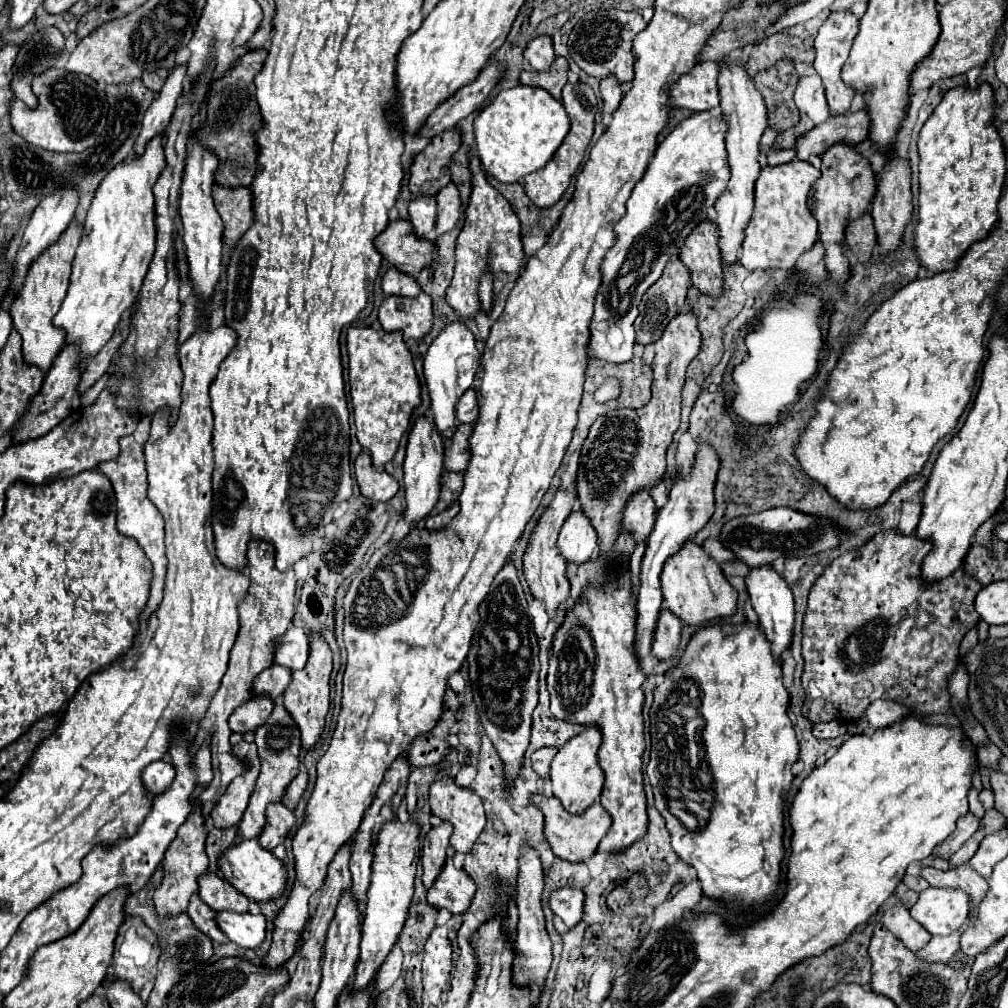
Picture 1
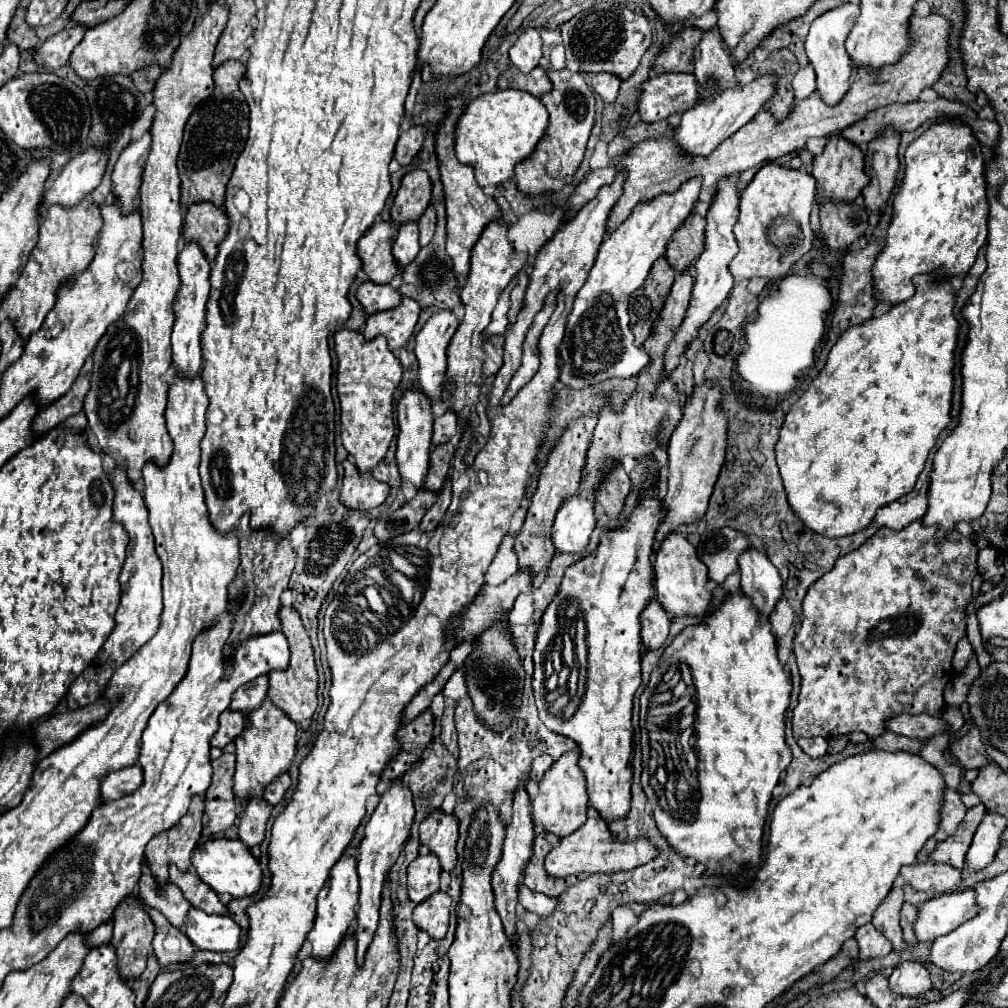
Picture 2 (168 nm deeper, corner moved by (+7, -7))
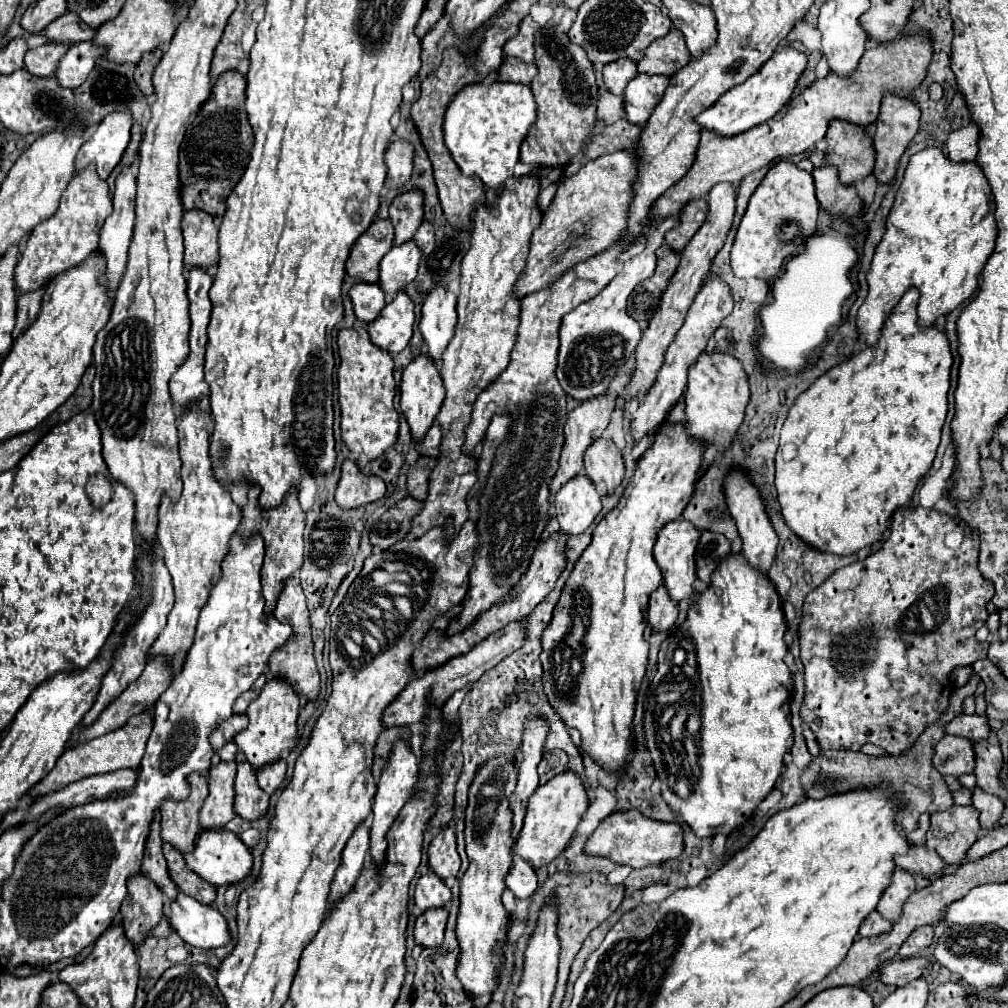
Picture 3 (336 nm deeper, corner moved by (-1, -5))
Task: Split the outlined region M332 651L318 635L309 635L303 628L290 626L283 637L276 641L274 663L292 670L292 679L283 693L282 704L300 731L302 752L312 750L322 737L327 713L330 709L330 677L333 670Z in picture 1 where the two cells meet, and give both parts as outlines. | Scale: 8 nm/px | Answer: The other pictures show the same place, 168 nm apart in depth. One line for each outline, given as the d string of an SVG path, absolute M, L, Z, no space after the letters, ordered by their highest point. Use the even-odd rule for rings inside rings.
M290 626L283 637L276 641L274 663L287 666L292 671L303 670L309 661L310 635L303 628Z
M310 635L310 645L312 645L312 651L309 652L307 665L303 670L292 671L291 682L282 697L283 707L286 708L299 728L302 752L316 747L324 732L327 713L330 711L330 677L333 670L332 651L327 642L318 635Z

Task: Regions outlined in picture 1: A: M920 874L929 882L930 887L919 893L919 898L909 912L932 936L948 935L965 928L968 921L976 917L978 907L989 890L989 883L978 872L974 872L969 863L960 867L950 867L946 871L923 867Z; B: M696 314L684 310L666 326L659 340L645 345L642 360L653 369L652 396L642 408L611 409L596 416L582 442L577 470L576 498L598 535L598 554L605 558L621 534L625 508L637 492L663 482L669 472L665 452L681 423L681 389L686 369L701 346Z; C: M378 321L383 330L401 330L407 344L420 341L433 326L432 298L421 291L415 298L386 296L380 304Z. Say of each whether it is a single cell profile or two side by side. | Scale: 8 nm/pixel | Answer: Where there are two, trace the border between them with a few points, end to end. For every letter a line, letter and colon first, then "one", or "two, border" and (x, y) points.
A: two, border (930, 887), (939, 886), (961, 889), (968, 896), (967, 909), (969, 919)
B: one
C: one

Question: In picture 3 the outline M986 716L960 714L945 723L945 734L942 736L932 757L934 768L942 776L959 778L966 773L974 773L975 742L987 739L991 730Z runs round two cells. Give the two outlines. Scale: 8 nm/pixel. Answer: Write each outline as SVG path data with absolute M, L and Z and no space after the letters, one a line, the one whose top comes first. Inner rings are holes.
M976 712L973 714L960 714L945 723L945 734L978 742L987 739L989 736L991 728L988 724L989 721L986 716L980 716Z
M944 734L937 745L932 757L934 768L938 769L942 776L959 778L966 773L974 773L975 741Z

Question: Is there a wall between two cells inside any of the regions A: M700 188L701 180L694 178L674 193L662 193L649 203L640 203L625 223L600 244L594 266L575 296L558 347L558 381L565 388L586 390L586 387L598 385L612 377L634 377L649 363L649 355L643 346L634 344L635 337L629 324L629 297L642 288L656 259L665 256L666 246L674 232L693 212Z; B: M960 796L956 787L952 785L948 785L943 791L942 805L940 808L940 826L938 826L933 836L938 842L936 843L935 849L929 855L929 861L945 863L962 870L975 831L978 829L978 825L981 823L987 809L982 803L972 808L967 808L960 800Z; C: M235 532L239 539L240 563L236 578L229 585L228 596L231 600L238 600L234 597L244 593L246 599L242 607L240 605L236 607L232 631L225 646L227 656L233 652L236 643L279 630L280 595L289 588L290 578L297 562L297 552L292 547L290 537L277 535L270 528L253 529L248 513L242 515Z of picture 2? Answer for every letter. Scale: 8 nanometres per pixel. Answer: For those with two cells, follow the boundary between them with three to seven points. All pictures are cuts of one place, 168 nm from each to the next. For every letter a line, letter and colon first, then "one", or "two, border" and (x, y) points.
A: one
B: two, border (967, 808), (957, 829), (938, 842)
C: one

